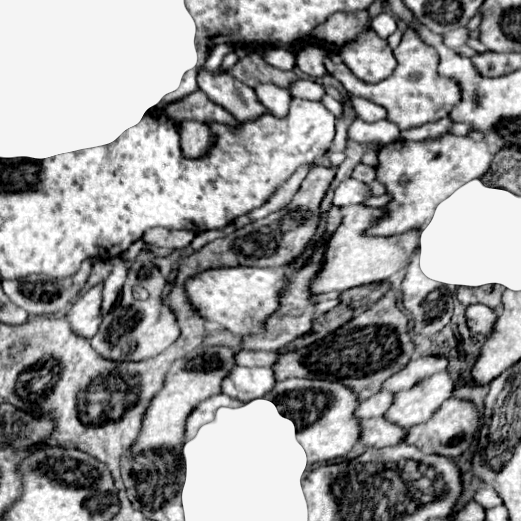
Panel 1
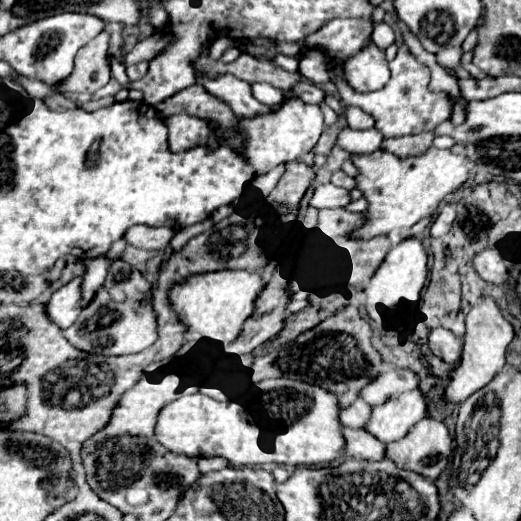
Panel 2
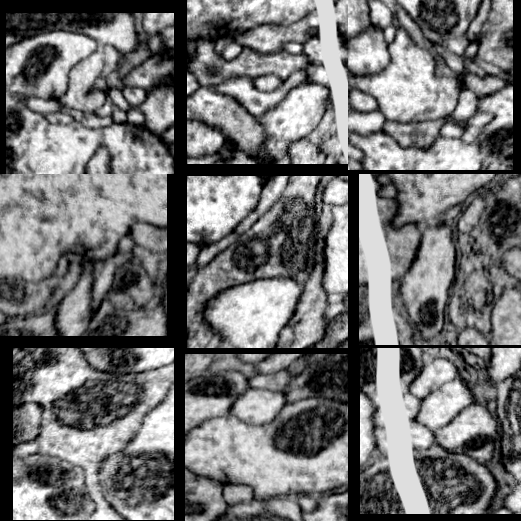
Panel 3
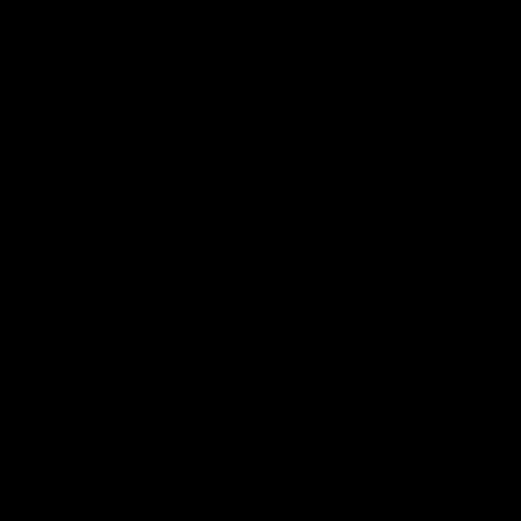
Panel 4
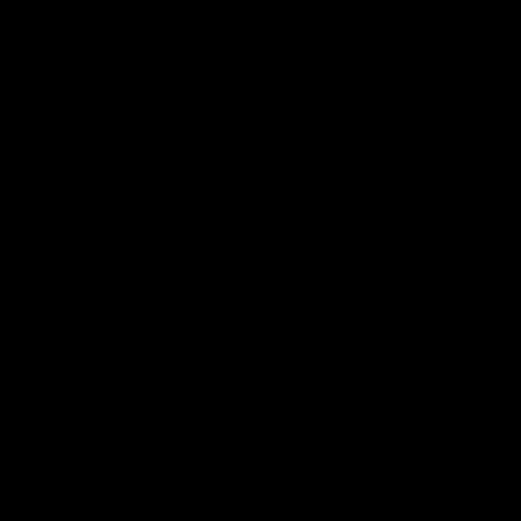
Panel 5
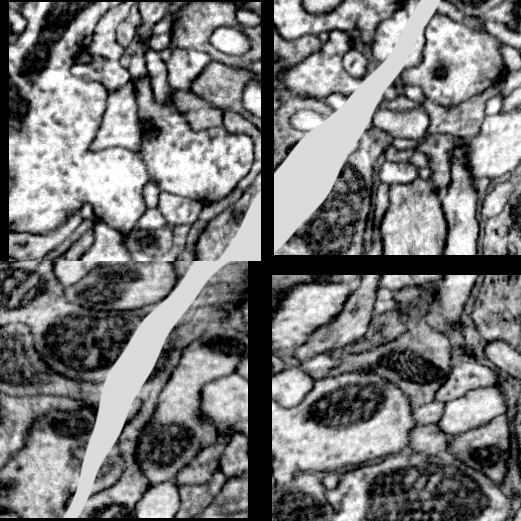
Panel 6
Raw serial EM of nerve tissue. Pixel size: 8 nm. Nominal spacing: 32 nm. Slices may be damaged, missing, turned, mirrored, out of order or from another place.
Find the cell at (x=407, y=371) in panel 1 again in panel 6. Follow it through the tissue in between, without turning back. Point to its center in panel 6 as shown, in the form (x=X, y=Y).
(x=464, y=376)

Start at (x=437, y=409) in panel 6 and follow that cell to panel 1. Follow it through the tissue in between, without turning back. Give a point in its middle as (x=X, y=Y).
(x=375, y=407)

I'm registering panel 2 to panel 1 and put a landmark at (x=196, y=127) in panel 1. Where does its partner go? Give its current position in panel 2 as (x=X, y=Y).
(x=187, y=118)

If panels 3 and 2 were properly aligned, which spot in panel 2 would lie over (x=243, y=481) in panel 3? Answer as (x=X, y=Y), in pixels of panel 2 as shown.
(x=218, y=452)

